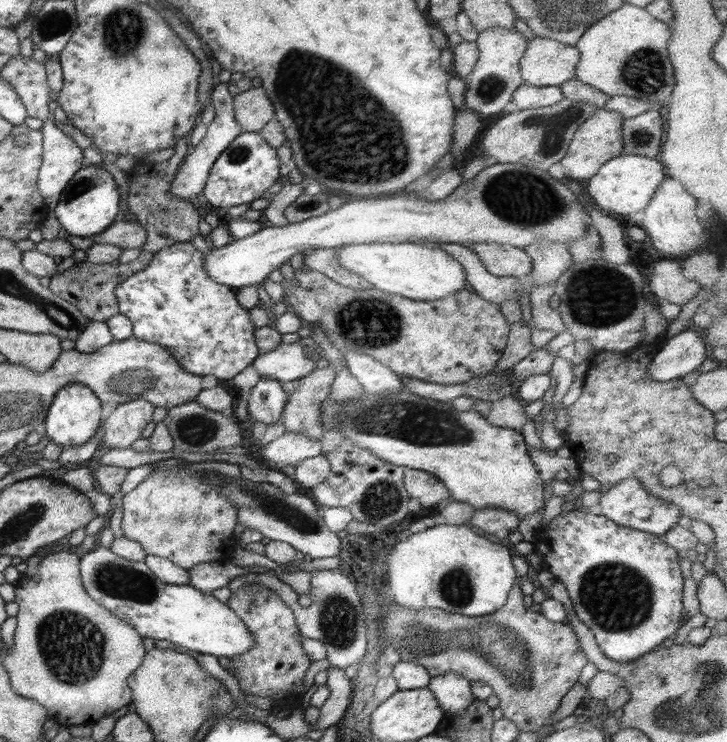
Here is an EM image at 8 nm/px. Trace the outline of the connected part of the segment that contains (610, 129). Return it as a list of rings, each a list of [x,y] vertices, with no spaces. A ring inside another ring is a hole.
[[[597,109],[591,117],[587,118],[574,132],[570,140],[569,148],[565,156],[559,161],[563,167],[565,178],[573,180],[587,180],[591,178],[601,164],[605,164],[610,158],[622,154],[623,138],[621,125],[623,116],[618,112]]]

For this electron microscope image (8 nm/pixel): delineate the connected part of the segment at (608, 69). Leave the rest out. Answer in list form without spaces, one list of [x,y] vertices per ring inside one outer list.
[[[624,3],[614,12],[593,23],[575,43],[580,57],[575,67],[574,79],[610,97],[627,96],[650,103],[655,102],[656,106],[666,104],[673,90],[673,68],[667,52],[669,37],[671,32],[668,25],[651,17],[644,8]]]

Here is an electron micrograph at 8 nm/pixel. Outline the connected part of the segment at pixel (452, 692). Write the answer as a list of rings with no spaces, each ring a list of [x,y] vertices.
[[[453,672],[430,677],[427,688],[440,709],[449,716],[461,714],[475,700],[470,681]]]

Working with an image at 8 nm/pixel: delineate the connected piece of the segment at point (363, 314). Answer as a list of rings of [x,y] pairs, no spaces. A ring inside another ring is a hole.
[[[304,264],[293,271],[295,287],[282,294],[282,302],[308,327],[319,328],[327,340],[345,352],[357,352],[374,358],[396,375],[419,378],[435,384],[462,383],[485,375],[501,358],[507,344],[509,323],[499,312],[498,305],[489,303],[468,288],[447,294],[433,302],[411,302],[376,288],[353,290],[337,284],[324,274],[311,270]]]

